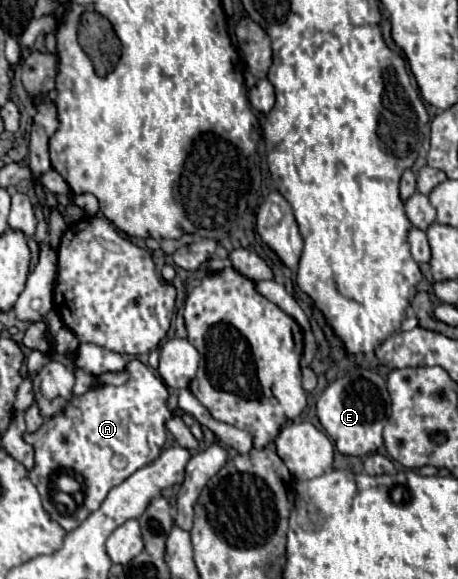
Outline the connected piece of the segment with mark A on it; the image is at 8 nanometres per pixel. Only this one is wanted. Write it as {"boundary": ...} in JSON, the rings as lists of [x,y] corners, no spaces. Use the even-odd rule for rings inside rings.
{"boundary":[[[138,359],[128,361],[126,371],[130,379],[124,385],[92,387],[84,395],[74,397],[64,413],[46,419],[38,431],[24,435],[24,441],[30,443],[35,452],[30,479],[42,497],[44,509],[64,531],[78,527],[90,511],[94,513],[102,505],[112,487],[146,467],[146,463],[152,463],[166,443],[166,419],[172,411],[166,405],[168,389],[164,381]],[[57,467],[70,467],[84,477],[84,505],[72,515],[60,515],[50,497],[50,475]]]}

